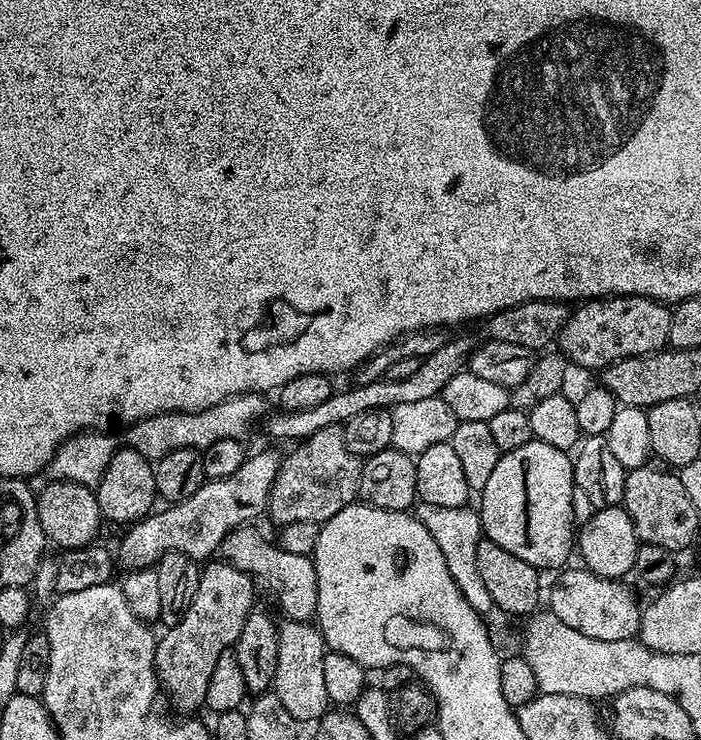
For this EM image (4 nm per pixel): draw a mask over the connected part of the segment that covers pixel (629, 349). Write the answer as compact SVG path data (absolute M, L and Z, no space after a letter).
M601 296L571 309L558 337L559 351L573 365L603 370L619 360L648 356L668 344L672 308L645 296Z

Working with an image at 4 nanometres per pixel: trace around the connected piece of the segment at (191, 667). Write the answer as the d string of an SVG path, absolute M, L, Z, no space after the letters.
M208 562L203 565L200 573L200 585L194 594L194 602L190 602L190 610L186 610L186 618L182 618L182 622L178 622L174 627L167 629L163 635L156 641L156 679L160 681L161 685L172 695L172 700L176 703L177 713L180 714L196 714L204 708L206 702L206 690L210 687L210 674L214 671L214 666L218 662L218 658L223 652L229 651L236 642L238 636L242 633L243 624L247 620L248 613L253 610L254 603L252 603L252 584L254 585L253 577L249 576L247 572L238 570L234 565L227 562L219 562L220 564L212 564L216 562Z

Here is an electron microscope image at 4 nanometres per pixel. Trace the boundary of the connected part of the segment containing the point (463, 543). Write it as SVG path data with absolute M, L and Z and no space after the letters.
M420 504L418 515L422 526L426 526L426 530L430 530L430 535L434 537L434 542L438 542L438 550L442 550L442 558L446 558L450 578L454 578L458 590L462 590L462 598L466 598L466 602L470 602L476 612L488 614L488 611L493 611L490 590L486 590L482 583L482 573L478 571L478 546L482 539L479 511L472 506L447 508Z

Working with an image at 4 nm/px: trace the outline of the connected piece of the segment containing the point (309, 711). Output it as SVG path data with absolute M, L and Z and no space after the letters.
M289 620L279 625L278 660L271 689L298 724L319 721L330 706L323 682L322 658L326 651L324 636L319 627L305 621Z

